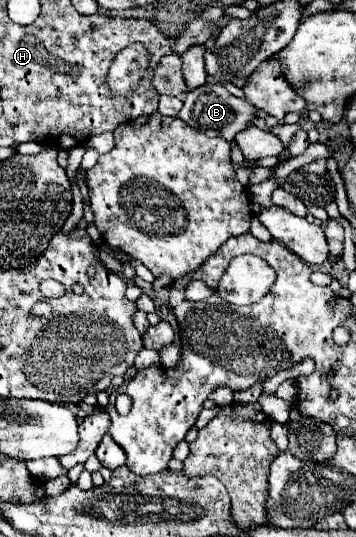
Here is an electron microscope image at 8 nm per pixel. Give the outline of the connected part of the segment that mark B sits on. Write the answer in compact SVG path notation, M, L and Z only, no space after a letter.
M207 83L189 91L181 111L177 113L177 119L185 121L189 127L205 133L207 137L223 137L225 141L233 141L233 137L239 131L243 131L253 117L255 117L255 107L249 101L233 97L231 93L227 93L223 85L207 85Z

